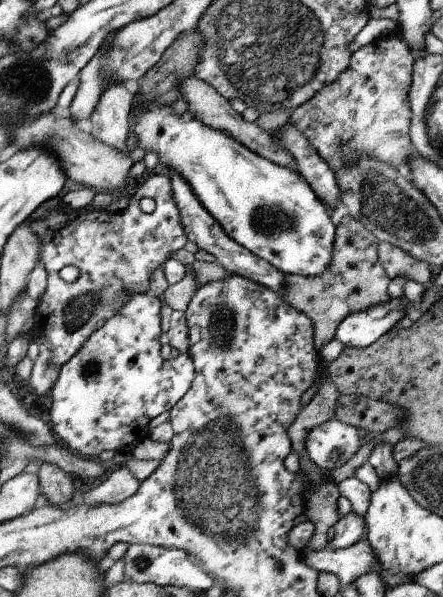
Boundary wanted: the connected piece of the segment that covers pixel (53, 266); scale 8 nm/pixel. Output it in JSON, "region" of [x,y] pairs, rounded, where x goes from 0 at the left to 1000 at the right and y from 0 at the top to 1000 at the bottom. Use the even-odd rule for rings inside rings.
{"region":[[[366,290],[341,293],[296,320],[289,335],[291,342],[275,353],[248,355],[203,347],[201,353],[190,350],[185,355],[167,357],[163,370],[144,367],[131,352],[140,343],[126,343],[106,363],[72,369],[65,375],[68,387],[88,400],[84,429],[106,461],[104,482],[84,503],[68,554],[68,571],[81,575],[86,593],[72,610],[63,642],[81,663],[104,663],[111,658],[140,610],[181,585],[187,571],[194,571],[239,533],[264,523],[291,499],[293,491],[334,487],[334,469],[343,454],[357,444],[366,444],[384,424],[411,415],[422,404],[406,374],[402,348],[393,343],[379,295]],[[321,330],[336,330],[348,337],[350,345],[341,357],[323,357],[312,348],[312,337]],[[144,444],[163,444],[176,451],[176,464],[167,472],[144,472],[131,462],[131,452]]]}

